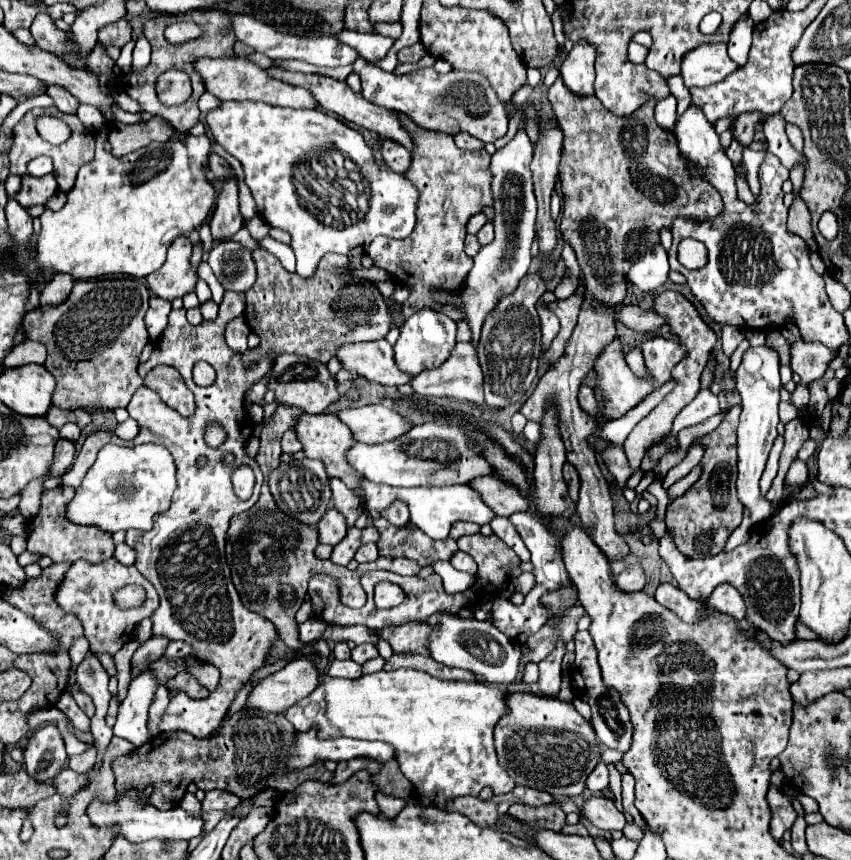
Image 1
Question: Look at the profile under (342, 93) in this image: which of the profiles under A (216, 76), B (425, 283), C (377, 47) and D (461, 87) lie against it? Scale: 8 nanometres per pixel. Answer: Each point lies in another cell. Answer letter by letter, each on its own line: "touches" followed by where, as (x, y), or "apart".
A: touches (312, 96)
B: touches (406, 131)
C: apart
D: touches (378, 105)

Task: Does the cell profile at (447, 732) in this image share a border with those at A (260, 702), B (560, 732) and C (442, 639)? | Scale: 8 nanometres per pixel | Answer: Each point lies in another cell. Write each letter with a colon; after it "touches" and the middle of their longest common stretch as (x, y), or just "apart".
A: touches (305, 695)
B: touches (495, 747)
C: touches (494, 684)

